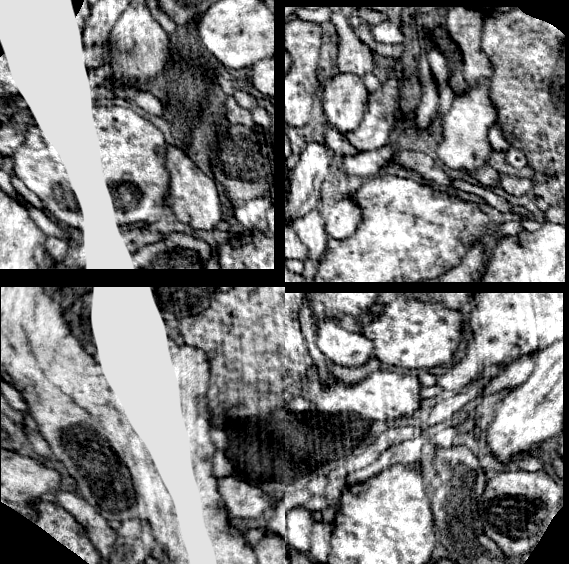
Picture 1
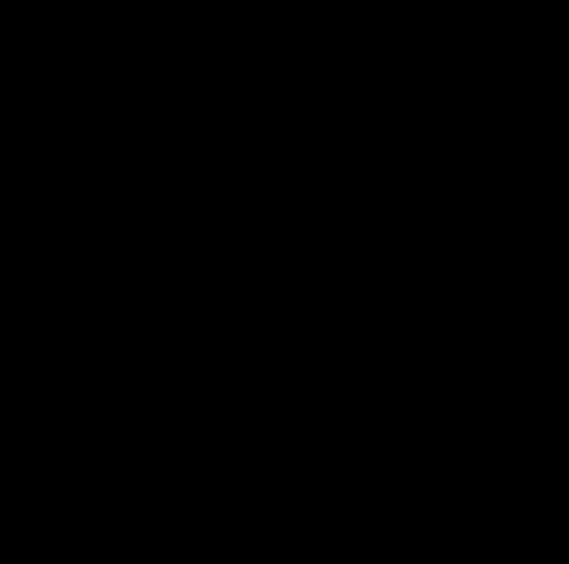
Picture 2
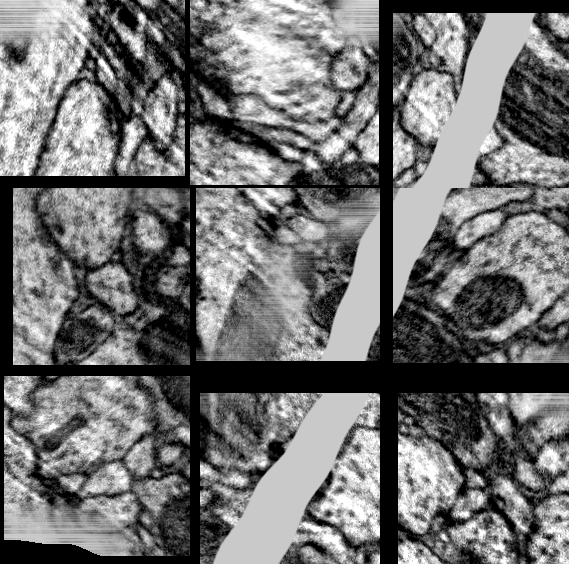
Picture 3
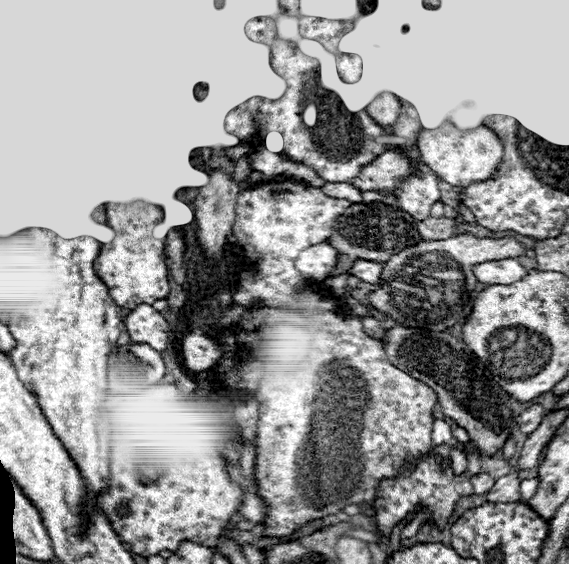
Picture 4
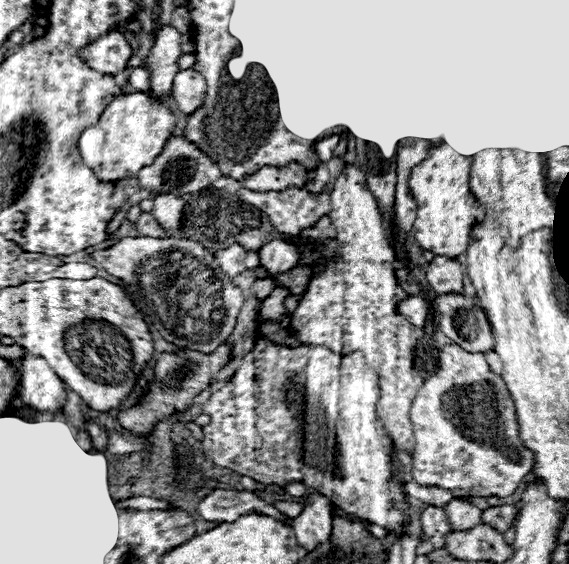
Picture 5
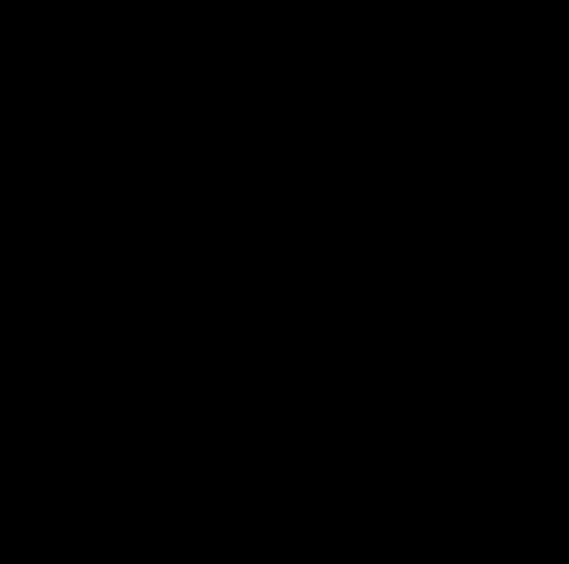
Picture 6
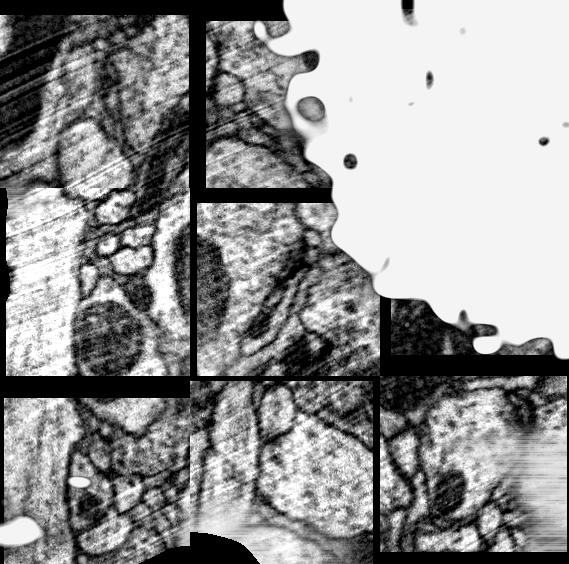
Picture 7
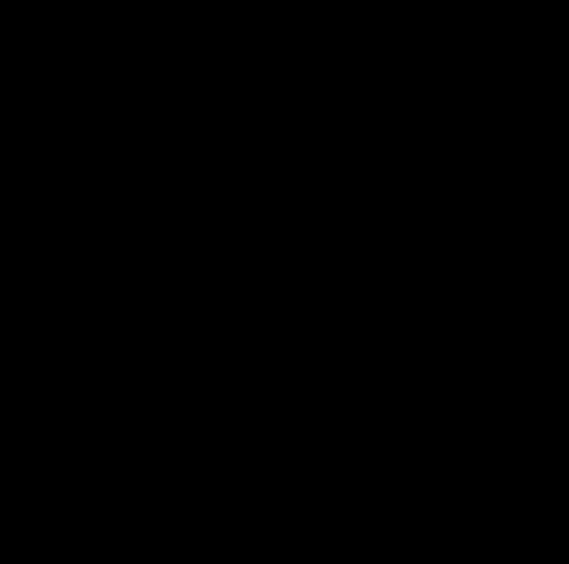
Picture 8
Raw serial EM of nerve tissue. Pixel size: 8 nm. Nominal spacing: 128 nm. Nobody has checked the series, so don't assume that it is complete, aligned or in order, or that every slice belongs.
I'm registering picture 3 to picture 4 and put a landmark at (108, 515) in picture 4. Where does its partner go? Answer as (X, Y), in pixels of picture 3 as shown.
(31, 452)

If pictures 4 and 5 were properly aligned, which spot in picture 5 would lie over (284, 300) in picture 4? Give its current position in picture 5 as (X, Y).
(313, 280)

